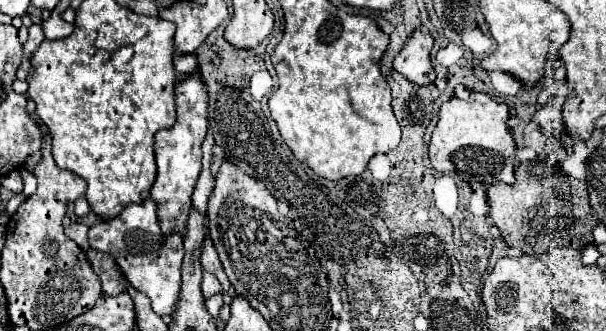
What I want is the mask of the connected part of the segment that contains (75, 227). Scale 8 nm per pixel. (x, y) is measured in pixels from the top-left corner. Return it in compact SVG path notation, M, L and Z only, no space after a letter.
M77 222L77 224L71 224L69 228L65 228L65 234L67 234L71 240L75 240L83 250L87 250L87 248L89 248L87 232L89 232L89 226L79 224L79 222Z

